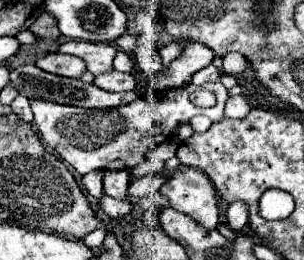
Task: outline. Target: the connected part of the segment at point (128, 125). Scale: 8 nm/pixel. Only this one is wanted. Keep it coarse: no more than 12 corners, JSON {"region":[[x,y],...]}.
{"region":[[188,83],[156,99],[84,111],[30,99],[34,123],[76,173],[130,169],[194,115]]}

